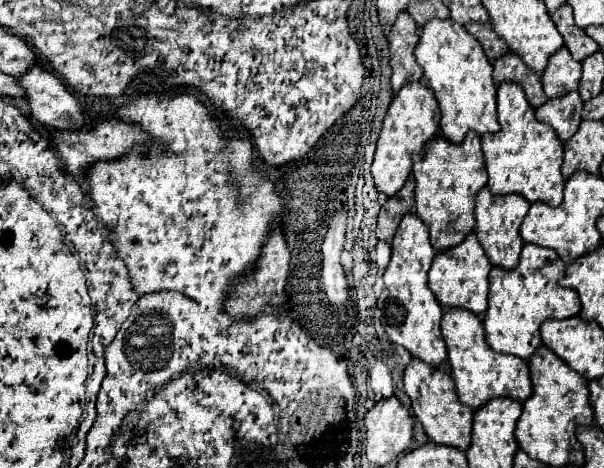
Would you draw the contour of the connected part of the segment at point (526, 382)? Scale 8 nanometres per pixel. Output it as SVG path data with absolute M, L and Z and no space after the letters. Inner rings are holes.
M449 309L443 313L441 333L449 351L449 365L453 371L457 395L465 405L469 405L471 409L481 409L495 397L509 397L519 403L525 403L531 397L533 385L531 385L527 361L515 355L495 353L485 343L483 325L479 317L467 313L465 309Z

